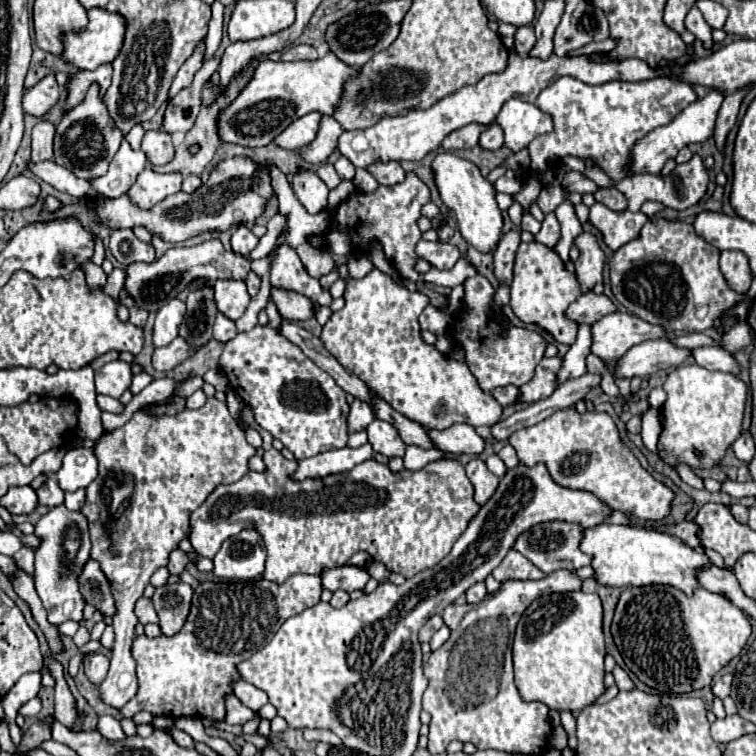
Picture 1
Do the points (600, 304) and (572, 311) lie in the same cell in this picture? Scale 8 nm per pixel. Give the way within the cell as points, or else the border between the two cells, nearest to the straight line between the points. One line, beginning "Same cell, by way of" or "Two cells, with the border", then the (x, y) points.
Same cell, by way of (586, 305)

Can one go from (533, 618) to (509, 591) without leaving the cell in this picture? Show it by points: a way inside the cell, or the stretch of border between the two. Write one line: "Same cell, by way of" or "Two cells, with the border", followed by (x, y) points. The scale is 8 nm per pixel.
Two cells, with the border (522, 697), (515, 684), (512, 657), (513, 638), (518, 621), (522, 618), (524, 611), (536, 599), (544, 595), (551, 595), (552, 593), (580, 590)

